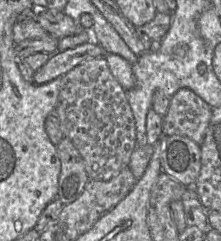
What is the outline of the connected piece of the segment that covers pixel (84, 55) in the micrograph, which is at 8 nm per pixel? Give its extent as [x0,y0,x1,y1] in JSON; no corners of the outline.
[34,42,107,85]

